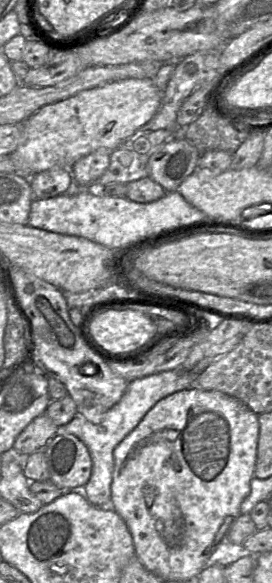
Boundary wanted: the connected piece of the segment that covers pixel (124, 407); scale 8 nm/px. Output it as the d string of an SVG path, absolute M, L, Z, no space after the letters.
M181 367L164 371L128 383L122 398L113 405L99 423L88 421L78 413L66 425L59 427L60 432L75 435L86 445L91 459L92 471L88 482L84 486L84 496L94 506L104 510L114 510L111 502L111 483L114 470L113 451L115 447L139 424L146 413L161 399L177 391L195 386L199 374L189 373Z

